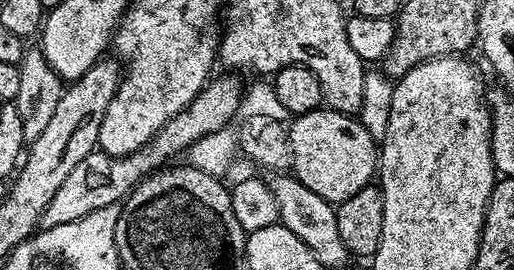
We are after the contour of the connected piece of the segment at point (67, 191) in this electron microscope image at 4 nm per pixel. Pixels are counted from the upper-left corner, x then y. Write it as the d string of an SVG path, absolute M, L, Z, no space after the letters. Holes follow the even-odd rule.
M212 77L199 91L194 99L177 116L170 118L162 128L151 137L137 152L124 158L114 158L96 148L92 150L69 176L65 176L61 188L53 192L53 200L43 210L42 229L57 228L57 224L69 224L69 220L81 220L81 216L89 216L89 212L97 212L97 208L109 208L122 203L127 195L143 181L147 175L154 173L168 161L167 157L185 152L197 140L217 130L224 129L231 117L239 114L239 103L245 93L239 87L238 77ZM164 161L164 162L163 162Z

